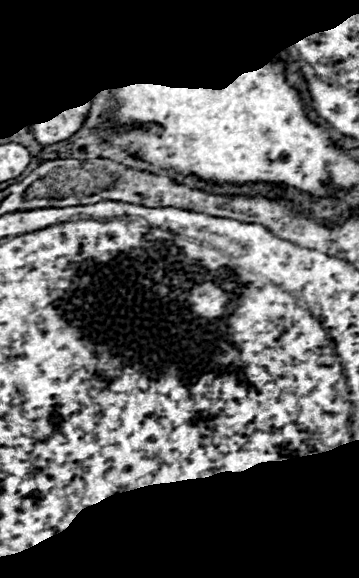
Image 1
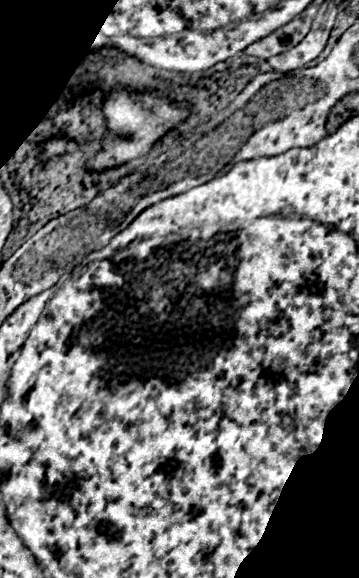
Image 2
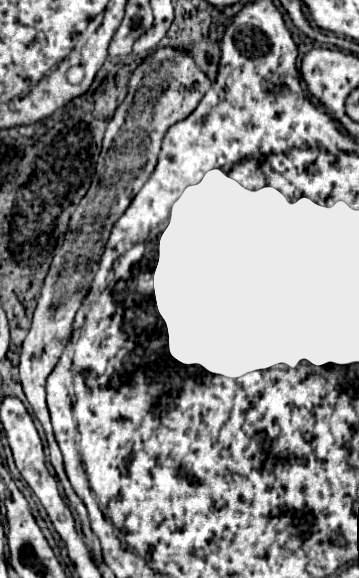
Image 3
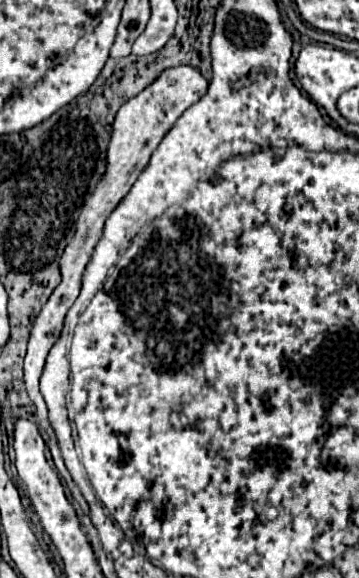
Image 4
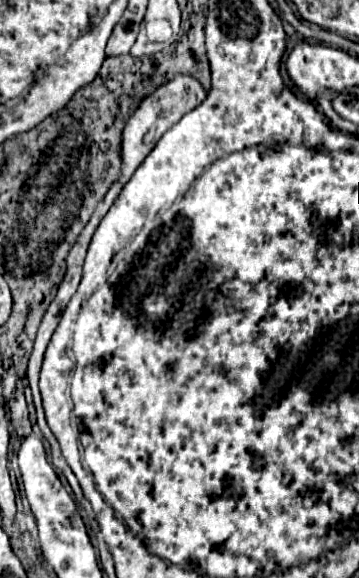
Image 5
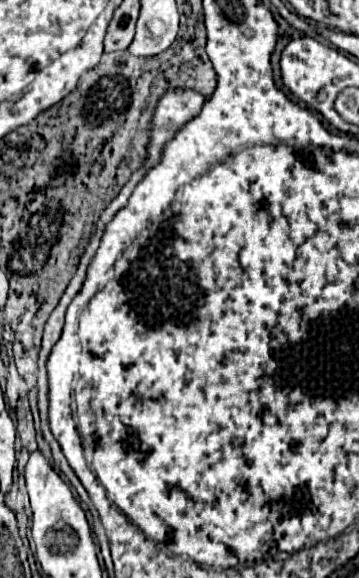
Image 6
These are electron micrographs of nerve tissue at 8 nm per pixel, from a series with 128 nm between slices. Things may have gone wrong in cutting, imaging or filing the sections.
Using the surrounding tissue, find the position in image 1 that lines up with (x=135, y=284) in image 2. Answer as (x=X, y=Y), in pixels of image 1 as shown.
(x=148, y=256)

